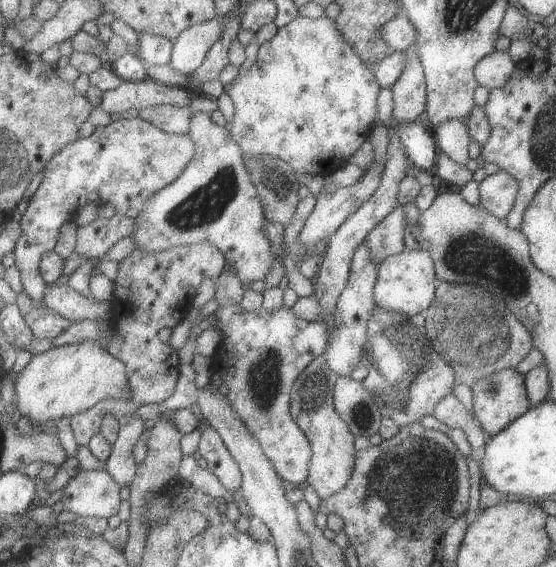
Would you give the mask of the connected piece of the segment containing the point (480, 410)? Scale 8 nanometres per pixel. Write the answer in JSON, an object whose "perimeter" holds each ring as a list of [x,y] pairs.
{"perimeter":[[[504,368],[486,377],[474,379],[469,385],[471,391],[472,416],[479,423],[480,429],[491,436],[514,421],[531,407],[524,389],[524,374],[515,368]]]}

